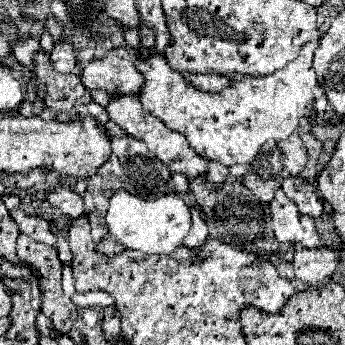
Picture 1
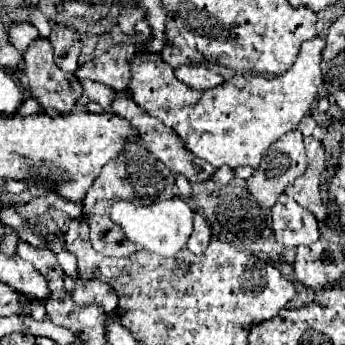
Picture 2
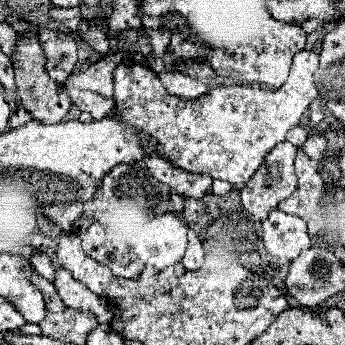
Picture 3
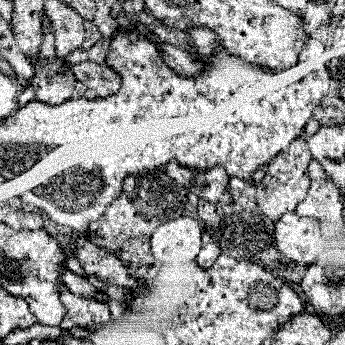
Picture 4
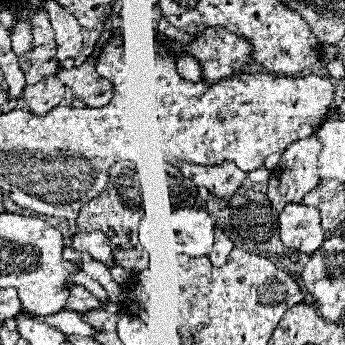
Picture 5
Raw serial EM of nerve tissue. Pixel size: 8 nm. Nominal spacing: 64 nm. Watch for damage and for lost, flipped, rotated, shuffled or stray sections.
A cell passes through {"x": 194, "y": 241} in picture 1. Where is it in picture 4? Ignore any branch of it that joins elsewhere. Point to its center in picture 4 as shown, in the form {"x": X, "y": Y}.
{"x": 210, "y": 252}

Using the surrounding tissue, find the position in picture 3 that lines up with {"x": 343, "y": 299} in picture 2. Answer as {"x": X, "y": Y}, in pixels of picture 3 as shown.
{"x": 335, "y": 310}

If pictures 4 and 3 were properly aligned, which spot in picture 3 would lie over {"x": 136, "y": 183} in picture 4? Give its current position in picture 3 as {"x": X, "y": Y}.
{"x": 121, "y": 182}

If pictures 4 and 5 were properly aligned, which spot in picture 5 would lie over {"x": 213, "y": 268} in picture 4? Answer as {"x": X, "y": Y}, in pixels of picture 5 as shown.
{"x": 226, "y": 262}

